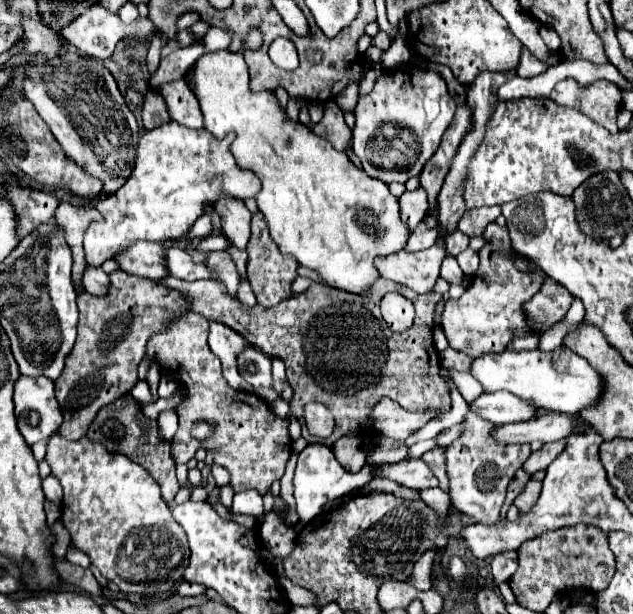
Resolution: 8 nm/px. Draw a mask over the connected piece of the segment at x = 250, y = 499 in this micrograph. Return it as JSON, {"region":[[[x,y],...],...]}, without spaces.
{"region":[[[246,490],[234,494],[234,502],[230,506],[232,514],[252,514],[252,516],[262,516],[262,496],[256,490]]]}

